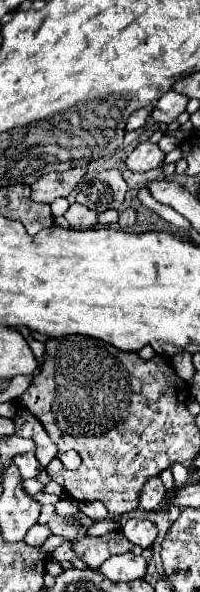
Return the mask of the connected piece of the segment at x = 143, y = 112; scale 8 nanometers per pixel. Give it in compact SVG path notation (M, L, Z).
M149 104L145 108L139 108L137 112L133 112L131 118L129 118L129 122L127 122L127 130L137 130L137 128L145 126L147 118L151 116L151 112L153 112L153 104Z

